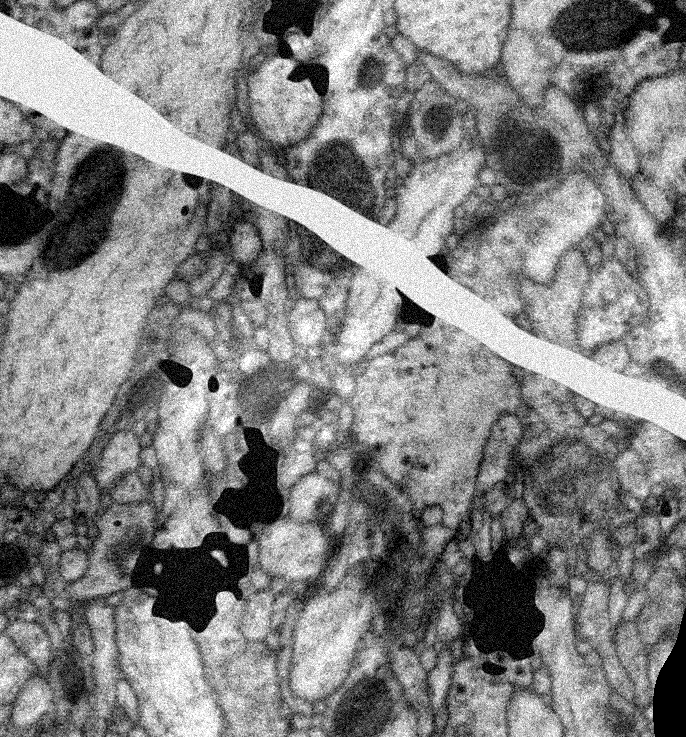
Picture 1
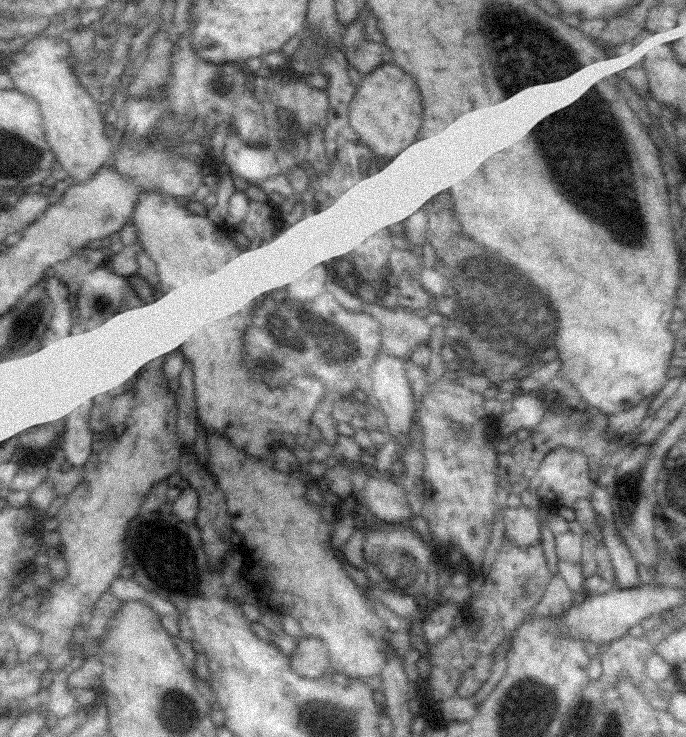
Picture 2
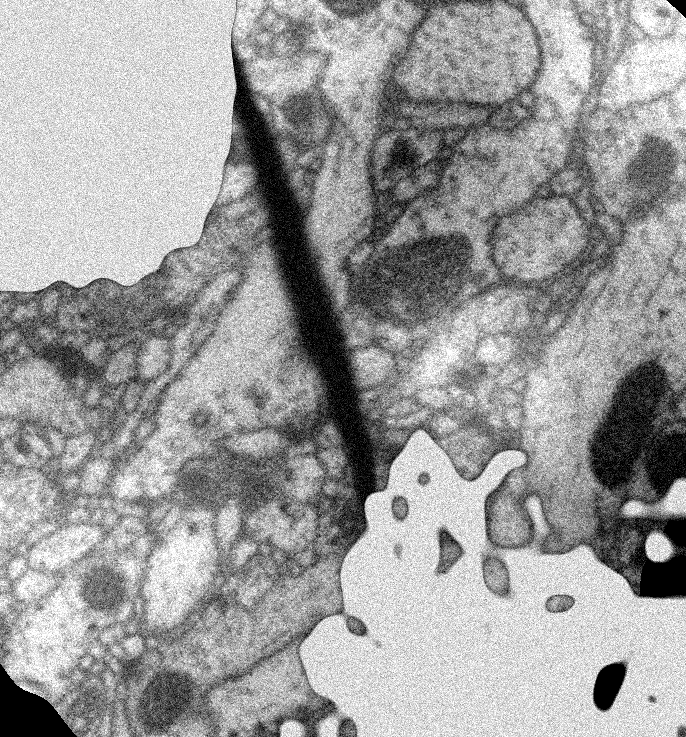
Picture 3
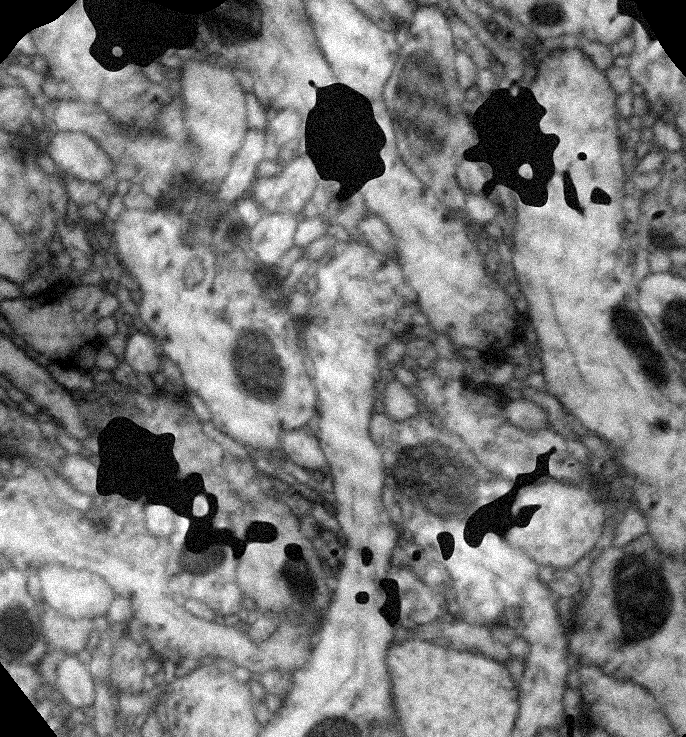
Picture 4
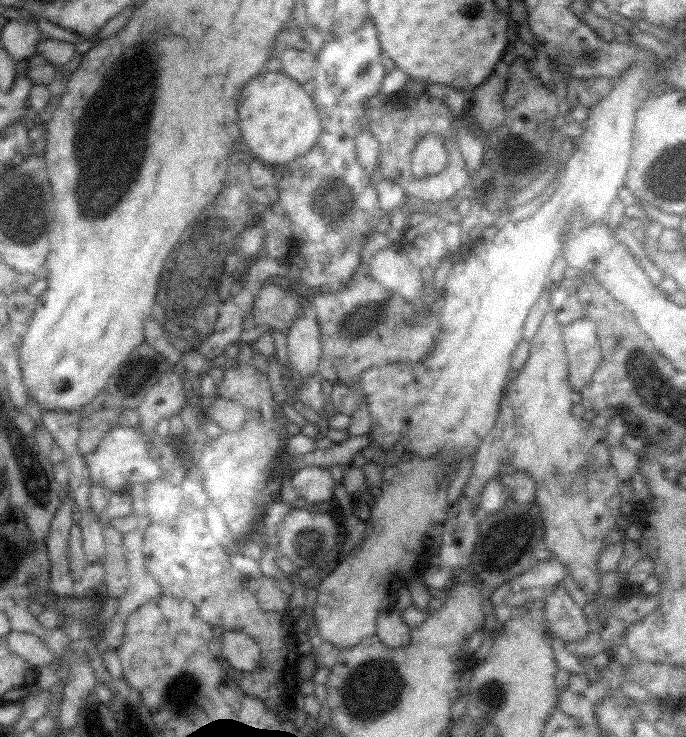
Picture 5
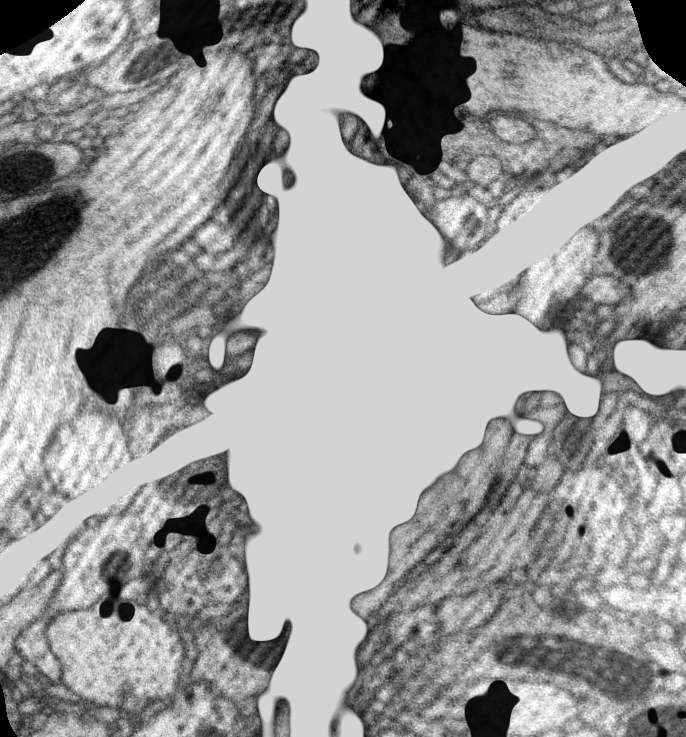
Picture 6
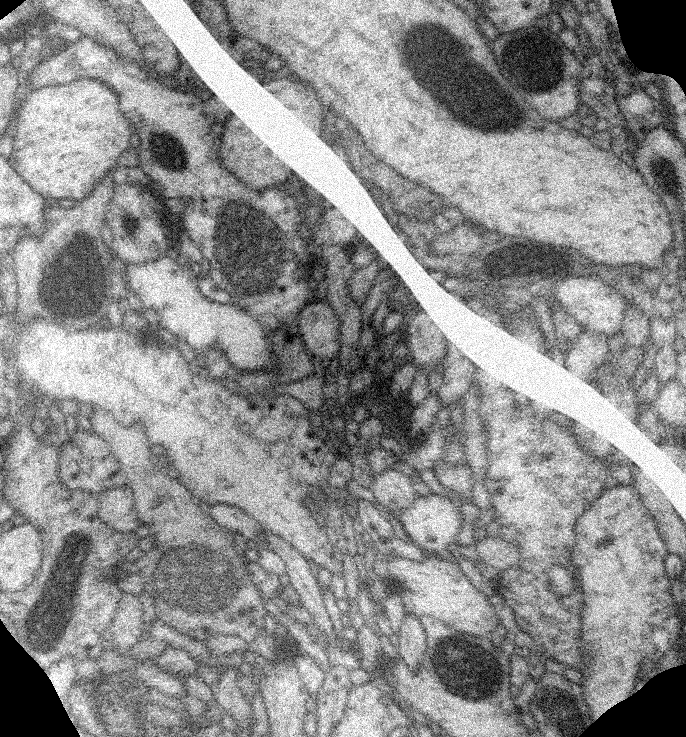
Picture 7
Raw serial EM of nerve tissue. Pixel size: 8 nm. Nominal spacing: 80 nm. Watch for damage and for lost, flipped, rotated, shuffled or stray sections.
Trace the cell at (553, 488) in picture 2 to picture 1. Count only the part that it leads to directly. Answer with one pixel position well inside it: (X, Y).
(121, 456)

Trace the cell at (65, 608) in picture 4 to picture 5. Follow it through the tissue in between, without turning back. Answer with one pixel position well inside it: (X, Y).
(685, 337)

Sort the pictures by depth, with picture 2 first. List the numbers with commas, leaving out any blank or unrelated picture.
2, 5, 6, 7, 1, 3, 4

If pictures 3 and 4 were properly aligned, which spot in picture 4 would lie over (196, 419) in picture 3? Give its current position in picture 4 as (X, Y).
(177, 293)

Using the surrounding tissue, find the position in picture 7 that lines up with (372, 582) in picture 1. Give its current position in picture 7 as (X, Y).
(399, 579)

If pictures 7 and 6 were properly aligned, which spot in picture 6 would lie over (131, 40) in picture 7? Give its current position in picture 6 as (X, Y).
(14, 603)

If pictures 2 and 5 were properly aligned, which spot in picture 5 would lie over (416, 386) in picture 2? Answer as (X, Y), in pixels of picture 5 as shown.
(276, 361)

